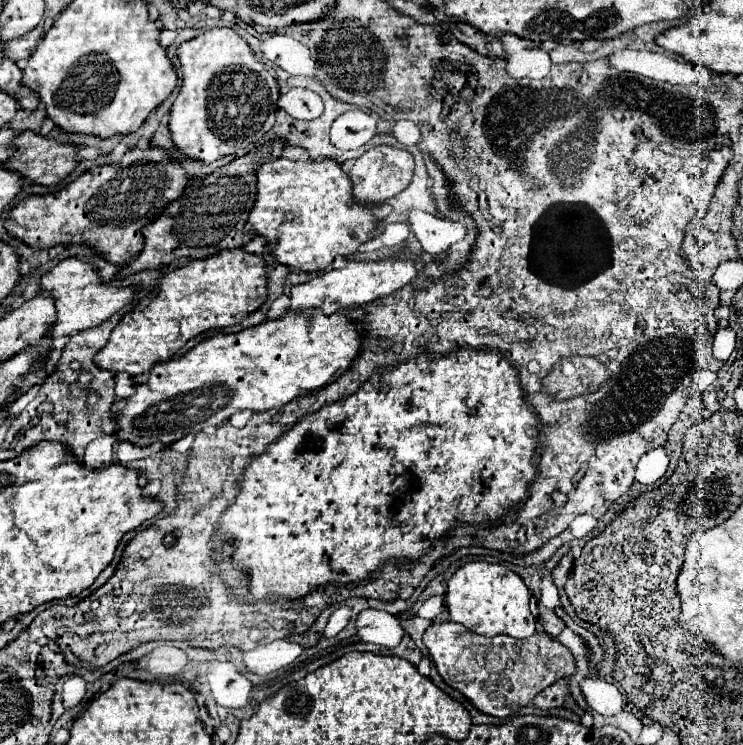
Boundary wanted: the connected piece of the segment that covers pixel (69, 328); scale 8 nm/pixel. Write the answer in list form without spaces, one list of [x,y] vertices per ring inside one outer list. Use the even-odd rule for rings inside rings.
[[[66,258],[62,262],[58,262],[48,274],[42,276],[42,288],[50,290],[54,300],[56,300],[56,324],[52,328],[52,336],[66,336],[66,334],[76,334],[78,330],[86,330],[86,328],[94,328],[98,324],[102,324],[104,320],[108,320],[114,312],[118,312],[120,308],[124,308],[126,304],[130,304],[136,296],[136,286],[112,286],[110,282],[104,282],[98,276],[98,270],[82,260],[82,258]]]

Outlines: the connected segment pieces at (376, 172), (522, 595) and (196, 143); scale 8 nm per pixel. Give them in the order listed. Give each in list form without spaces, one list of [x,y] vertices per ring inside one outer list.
[[[380,144],[380,146],[372,146],[368,152],[364,152],[356,164],[352,166],[352,170],[348,172],[354,184],[354,198],[360,204],[382,204],[388,198],[396,196],[398,192],[402,192],[414,174],[414,156],[408,150],[390,146],[390,144]]]
[[[468,562],[460,566],[448,580],[446,604],[452,622],[464,624],[468,630],[484,636],[508,634],[514,638],[528,638],[536,632],[536,618],[528,606],[530,590],[516,572],[508,570],[502,564]]]
[[[212,28],[178,46],[182,86],[172,104],[170,132],[184,156],[210,164],[226,154],[244,156],[272,126],[280,88],[244,38],[232,28]]]

